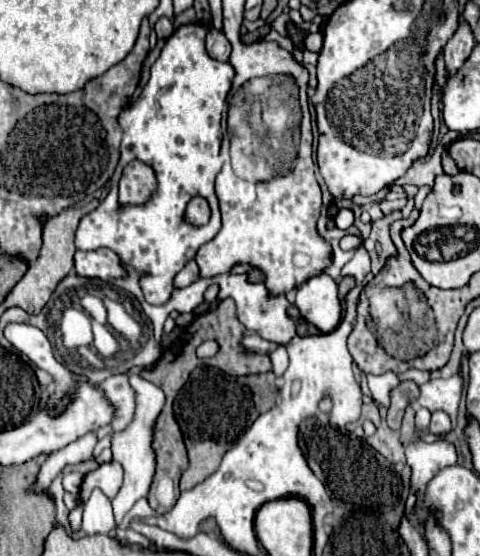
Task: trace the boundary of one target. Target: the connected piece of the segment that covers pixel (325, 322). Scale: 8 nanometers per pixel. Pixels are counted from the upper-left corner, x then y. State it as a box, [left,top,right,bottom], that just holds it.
[295,274,341,334]

